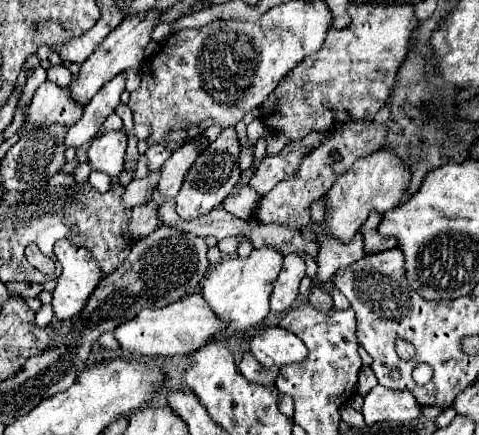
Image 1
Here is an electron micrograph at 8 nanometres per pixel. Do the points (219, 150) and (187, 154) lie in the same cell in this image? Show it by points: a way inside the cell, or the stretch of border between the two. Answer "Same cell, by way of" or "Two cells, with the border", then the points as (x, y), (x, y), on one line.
Two cells, with the border (172, 201), (177, 197), (185, 181), (185, 176), (189, 173), (189, 170), (193, 167), (193, 164), (195, 164), (197, 158), (209, 142)

